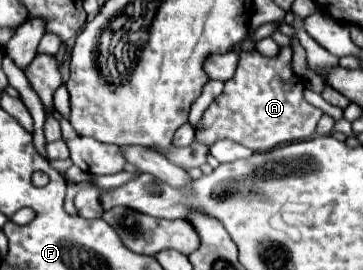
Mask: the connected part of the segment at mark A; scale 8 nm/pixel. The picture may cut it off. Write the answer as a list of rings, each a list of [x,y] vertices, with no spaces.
[[[283,46],[277,56],[267,58],[253,52],[241,52],[235,76],[225,82],[223,94],[205,110],[197,122],[195,140],[215,144],[217,140],[239,142],[253,152],[267,152],[285,142],[305,140],[315,132],[323,111],[303,98],[305,80],[291,70],[291,48]]]

